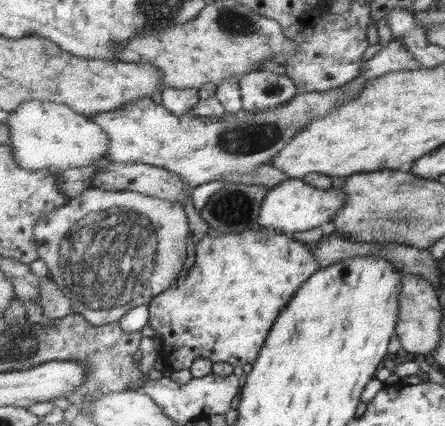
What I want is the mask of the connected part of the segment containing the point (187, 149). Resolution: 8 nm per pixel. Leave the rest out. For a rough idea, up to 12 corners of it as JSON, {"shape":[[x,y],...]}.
{"shape":[[391,40],[352,82],[265,112],[176,116],[151,97],[89,118],[107,159],[193,188],[269,164],[365,81],[419,68]]}

